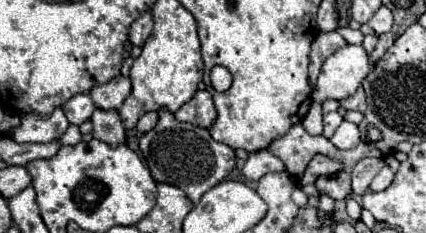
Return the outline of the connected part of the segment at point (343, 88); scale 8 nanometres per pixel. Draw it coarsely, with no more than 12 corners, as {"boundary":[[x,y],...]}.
{"boundary":[[362,46],[326,58],[302,126],[322,134],[320,102],[348,98],[370,72]]}

